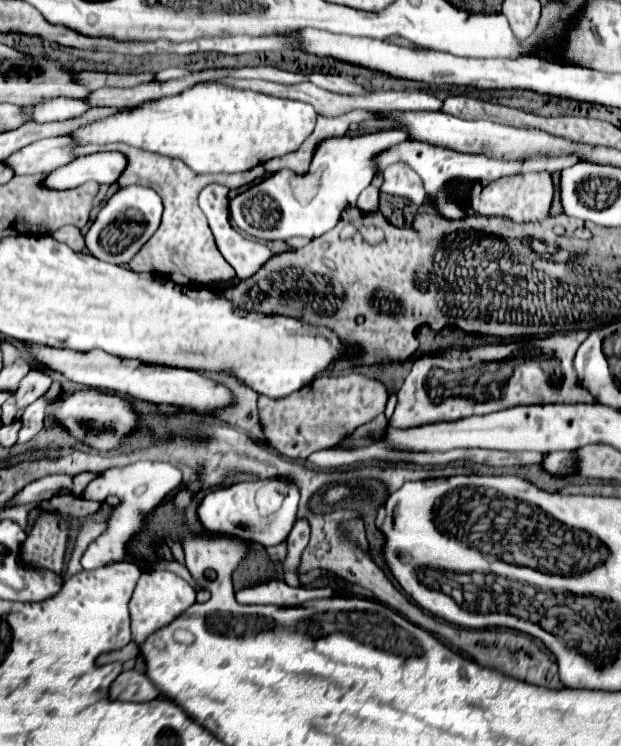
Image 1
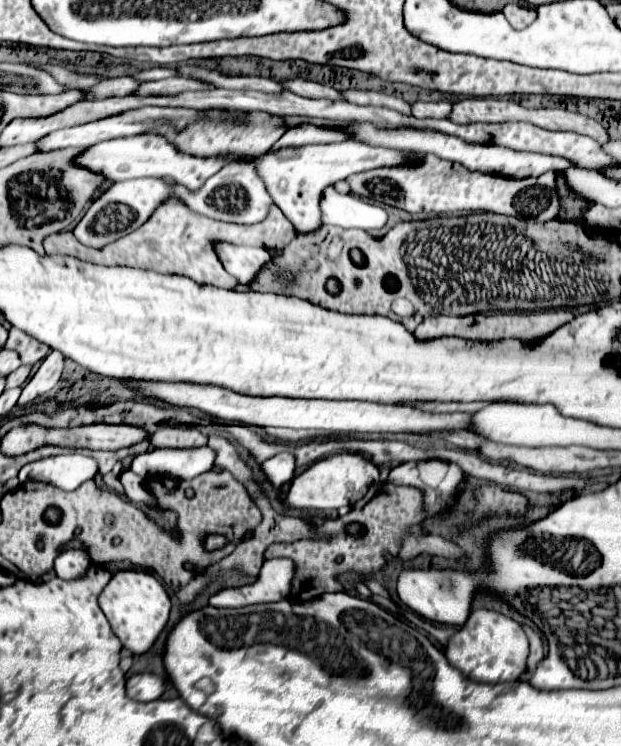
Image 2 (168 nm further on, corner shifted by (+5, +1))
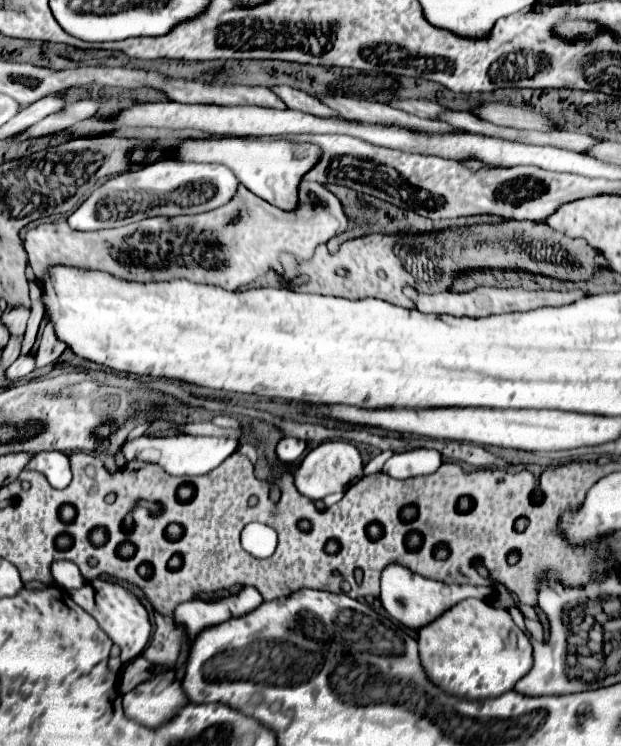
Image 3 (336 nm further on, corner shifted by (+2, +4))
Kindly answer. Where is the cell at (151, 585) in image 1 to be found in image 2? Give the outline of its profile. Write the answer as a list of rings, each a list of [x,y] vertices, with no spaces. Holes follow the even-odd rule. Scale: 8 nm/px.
[[[117,570],[111,576],[111,584],[107,584],[103,588],[103,594],[99,594],[99,608],[103,610],[103,614],[107,614],[107,620],[111,622],[111,628],[121,644],[133,654],[145,654],[155,644],[169,620],[171,598],[167,588],[155,574]]]

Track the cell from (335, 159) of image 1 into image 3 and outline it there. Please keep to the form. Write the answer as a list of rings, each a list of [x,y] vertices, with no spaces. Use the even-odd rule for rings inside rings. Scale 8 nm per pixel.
[[[156,163],[134,171],[120,173],[100,185],[70,217],[68,223],[76,231],[98,231],[122,227],[156,215],[196,215],[226,205],[238,193],[240,181],[226,167],[216,163]]]

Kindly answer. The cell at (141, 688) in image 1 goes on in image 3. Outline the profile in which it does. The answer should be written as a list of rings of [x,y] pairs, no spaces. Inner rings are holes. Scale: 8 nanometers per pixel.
[[[166,671],[136,685],[124,695],[124,711],[136,723],[146,727],[160,727],[166,723],[180,705],[188,703],[176,673]]]

